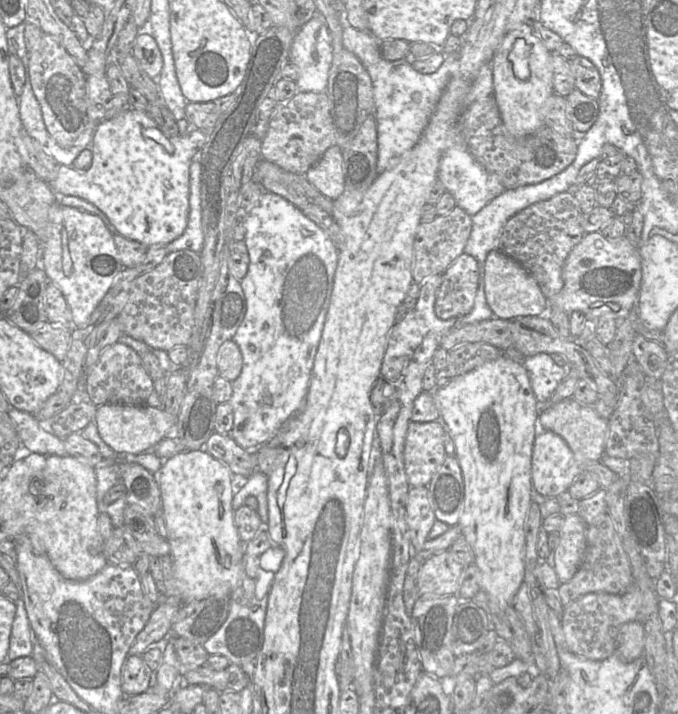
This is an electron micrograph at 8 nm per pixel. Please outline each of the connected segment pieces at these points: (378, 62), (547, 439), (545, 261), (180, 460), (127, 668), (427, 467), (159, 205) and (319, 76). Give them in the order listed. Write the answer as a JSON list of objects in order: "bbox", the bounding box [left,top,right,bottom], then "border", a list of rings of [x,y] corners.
[{"bbox":[342,25,458,175],"border":[[[345,25],[342,41],[344,47],[360,60],[371,78],[378,142],[376,170],[379,175],[396,166],[399,159],[419,141],[446,85],[457,70],[458,52],[446,54],[444,62],[434,73],[422,74],[413,68],[410,57],[396,61],[384,59],[380,53],[380,42],[370,32]]]},{"bbox":[531,430,618,498],"border":[[[544,430],[536,435],[531,460],[531,481],[539,494],[546,498],[556,498],[559,494],[568,491],[575,477],[581,473],[590,473],[604,489],[618,478],[618,475],[608,469],[601,460],[578,462],[564,439],[556,433]]]},{"bbox":[498,191,586,300],"border":[[[572,191],[555,195],[549,200],[537,202],[510,218],[504,226],[498,249],[519,262],[537,281],[543,295],[548,300],[563,288],[562,267],[573,249],[586,234],[582,226],[583,213]]]},{"bbox":[158,449,244,601],"border":[[[204,449],[186,450],[163,461],[158,473],[163,513],[170,555],[173,558],[173,576],[164,582],[164,597],[176,596],[182,601],[202,600],[213,595],[230,595],[243,576],[244,545],[234,523],[232,508],[233,473],[221,461]]]},{"bbox":[121,655,154,696],"border":[[[129,655],[121,673],[121,687],[126,696],[145,692],[154,684],[154,673],[142,655]]]},{"bbox":[404,421,446,487],"border":[[[410,421],[404,446],[404,467],[410,487],[428,486],[434,473],[443,464],[446,453],[444,436],[446,428],[441,421]]]},{"bbox":[48,109,208,247],"border":[[[130,109],[116,117],[103,119],[98,123],[90,146],[92,151],[92,163],[86,171],[77,171],[71,166],[59,165],[56,177],[48,184],[54,193],[76,196],[96,206],[108,217],[115,231],[125,238],[138,241],[147,247],[153,245],[167,245],[182,235],[187,226],[189,215],[189,168],[192,159],[207,142],[207,132],[208,131],[196,129],[185,135],[168,138],[162,132],[158,124],[151,119],[146,112]]]},{"bbox":[290,11,333,92],"border":[[[318,11],[296,32],[290,59],[298,67],[298,92],[326,92],[333,52],[326,20]]]}]

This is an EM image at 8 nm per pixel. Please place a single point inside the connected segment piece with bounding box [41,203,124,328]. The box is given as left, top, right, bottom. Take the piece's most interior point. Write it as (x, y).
(95, 261)

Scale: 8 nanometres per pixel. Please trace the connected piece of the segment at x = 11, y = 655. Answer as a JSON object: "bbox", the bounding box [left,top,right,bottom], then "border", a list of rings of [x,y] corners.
{"bbox":[7,597,34,661],"border":[[[22,597],[14,603],[16,614],[10,634],[7,661],[12,661],[19,657],[31,656],[34,642],[34,634],[30,627]]]}

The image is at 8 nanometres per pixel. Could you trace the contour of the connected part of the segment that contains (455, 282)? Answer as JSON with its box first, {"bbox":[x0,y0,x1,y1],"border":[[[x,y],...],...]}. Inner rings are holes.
{"bbox":[434,253,479,320],"border":[[[462,253],[442,274],[434,312],[441,320],[467,315],[473,308],[479,282],[476,259]]]}

